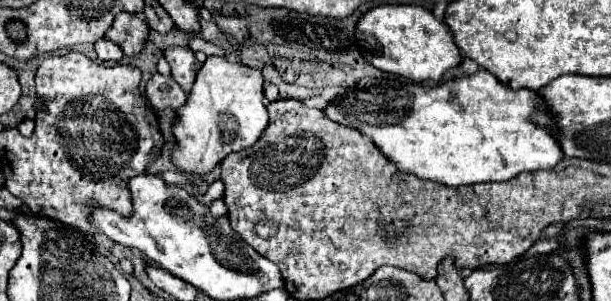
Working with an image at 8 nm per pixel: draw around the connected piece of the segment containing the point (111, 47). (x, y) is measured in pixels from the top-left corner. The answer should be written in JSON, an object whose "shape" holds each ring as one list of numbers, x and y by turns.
{"shape":[[98,40,98,42,96,42,96,54,98,54,98,58,104,60,104,62,106,62,106,60,120,62,120,60,124,58,120,46,114,44,114,42,108,42,108,40]]}

